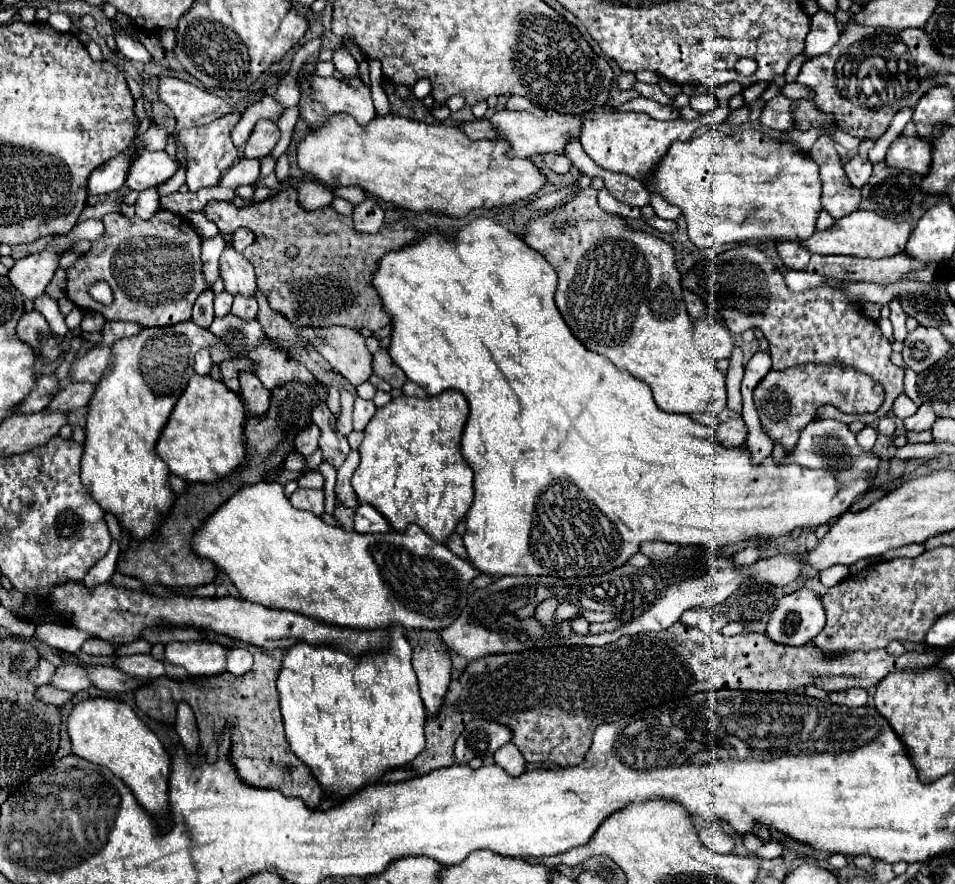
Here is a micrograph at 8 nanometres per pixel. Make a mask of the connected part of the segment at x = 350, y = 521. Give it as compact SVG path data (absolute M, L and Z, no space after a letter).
M336 501L334 517L340 523L340 529L354 531L354 513L356 513L356 509L358 509L358 505L356 507L344 507L344 505L338 505L338 501Z

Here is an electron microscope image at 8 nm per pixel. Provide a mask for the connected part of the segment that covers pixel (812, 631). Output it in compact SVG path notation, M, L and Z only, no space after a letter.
M798 589L784 595L768 621L768 637L782 645L806 645L826 625L824 605L812 589Z

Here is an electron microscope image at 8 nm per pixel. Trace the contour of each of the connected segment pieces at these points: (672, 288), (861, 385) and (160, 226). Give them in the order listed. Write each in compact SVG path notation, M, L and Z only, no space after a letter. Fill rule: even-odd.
M592 187L582 189L572 201L556 207L554 211L528 221L522 239L542 253L556 269L556 307L586 349L604 355L620 371L628 371L632 377L648 383L654 393L654 401L662 411L718 415L726 407L724 373L718 371L714 361L704 361L694 347L692 321L682 301L682 275L676 267L676 253L672 245L656 235L628 227L618 215L602 211L596 201L596 189Z
M798 365L784 371L770 371L754 389L754 405L762 429L772 441L782 443L786 453L794 449L804 425L816 419L816 411L820 405L834 403L844 413L864 415L874 413L882 405L882 401L884 391L876 381L856 369L840 365Z
M164 209L148 221L108 213L102 223L104 235L92 241L90 251L66 269L68 299L80 309L104 315L108 321L134 321L142 327L190 321L192 305L196 297L206 291L206 283L200 261L200 239L188 223ZM100 279L108 281L114 293L114 303L108 309L88 295L88 285Z

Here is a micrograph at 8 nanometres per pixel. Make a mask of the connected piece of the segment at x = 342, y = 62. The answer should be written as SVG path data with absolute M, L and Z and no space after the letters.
M340 49L338 53L334 51L332 63L334 63L336 71L340 71L342 75L356 75L356 73L358 73L358 69L356 69L356 59L354 59L348 51L344 51L344 49Z

